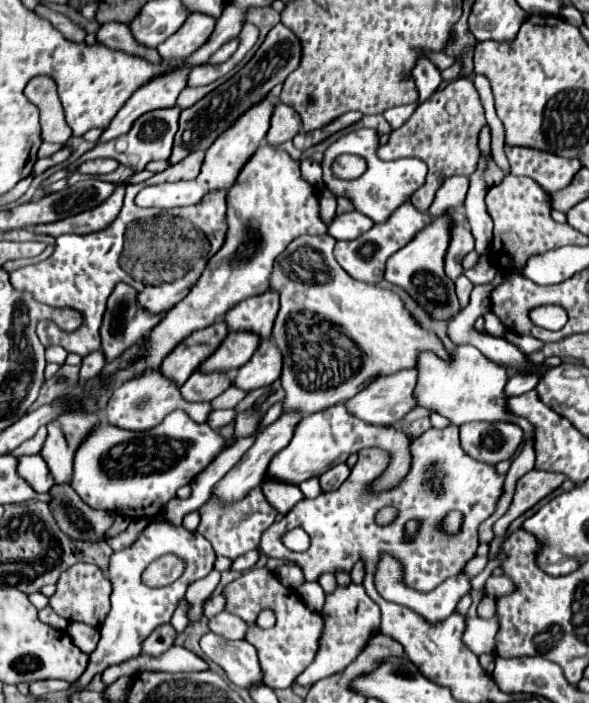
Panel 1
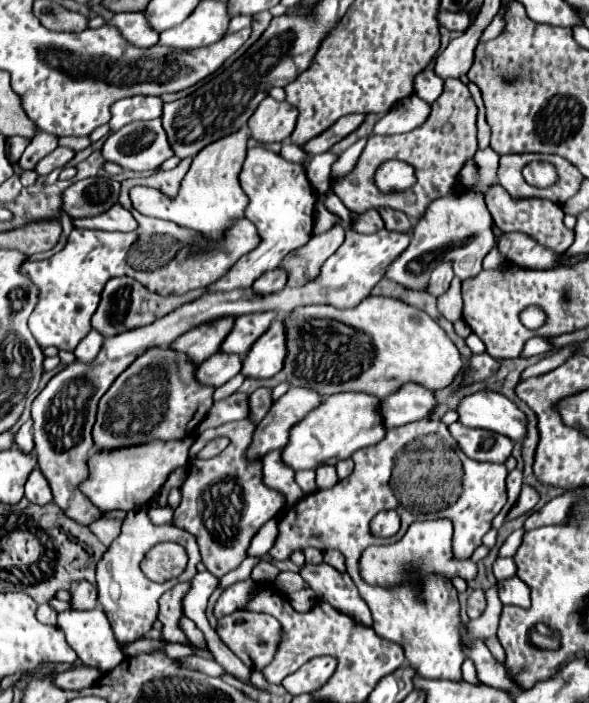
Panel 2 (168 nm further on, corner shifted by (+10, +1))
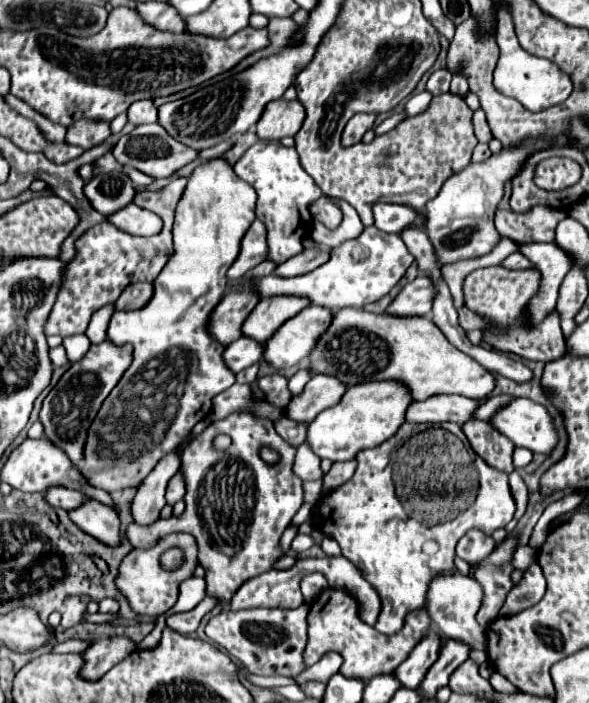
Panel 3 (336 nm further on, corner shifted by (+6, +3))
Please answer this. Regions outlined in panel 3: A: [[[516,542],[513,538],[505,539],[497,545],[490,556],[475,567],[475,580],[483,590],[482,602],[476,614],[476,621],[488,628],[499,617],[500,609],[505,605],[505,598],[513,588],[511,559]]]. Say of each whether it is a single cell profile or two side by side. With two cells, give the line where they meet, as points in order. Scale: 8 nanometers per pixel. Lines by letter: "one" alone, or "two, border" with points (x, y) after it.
A: one

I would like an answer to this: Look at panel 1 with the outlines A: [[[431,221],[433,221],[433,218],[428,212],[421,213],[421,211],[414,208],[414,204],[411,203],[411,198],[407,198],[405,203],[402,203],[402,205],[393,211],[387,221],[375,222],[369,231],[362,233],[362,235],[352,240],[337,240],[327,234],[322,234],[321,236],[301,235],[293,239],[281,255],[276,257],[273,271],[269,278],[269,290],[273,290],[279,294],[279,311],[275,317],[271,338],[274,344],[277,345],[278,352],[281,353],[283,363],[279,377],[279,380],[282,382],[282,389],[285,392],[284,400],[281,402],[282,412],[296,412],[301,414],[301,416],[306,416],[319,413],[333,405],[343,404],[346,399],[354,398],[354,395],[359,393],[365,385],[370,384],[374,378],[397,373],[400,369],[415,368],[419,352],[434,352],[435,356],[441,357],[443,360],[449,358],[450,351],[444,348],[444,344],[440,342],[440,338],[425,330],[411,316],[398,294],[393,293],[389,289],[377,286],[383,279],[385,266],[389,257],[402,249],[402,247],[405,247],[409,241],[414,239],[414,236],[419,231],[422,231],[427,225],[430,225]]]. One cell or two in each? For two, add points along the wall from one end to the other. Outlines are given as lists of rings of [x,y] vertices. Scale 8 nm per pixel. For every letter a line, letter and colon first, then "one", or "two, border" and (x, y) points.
A: two, border (337, 240), (332, 249), (335, 260), (356, 280), (376, 284)

